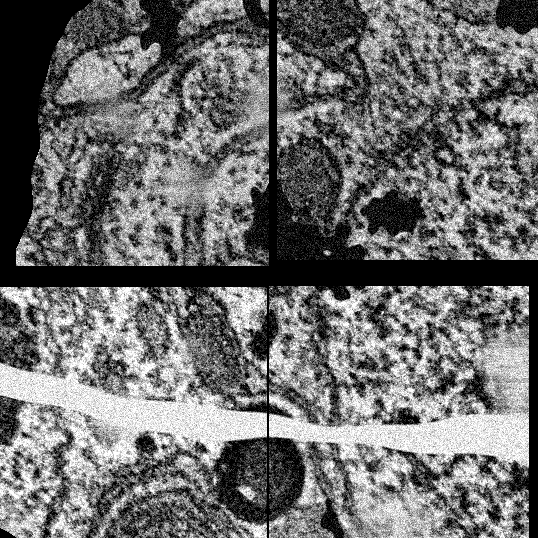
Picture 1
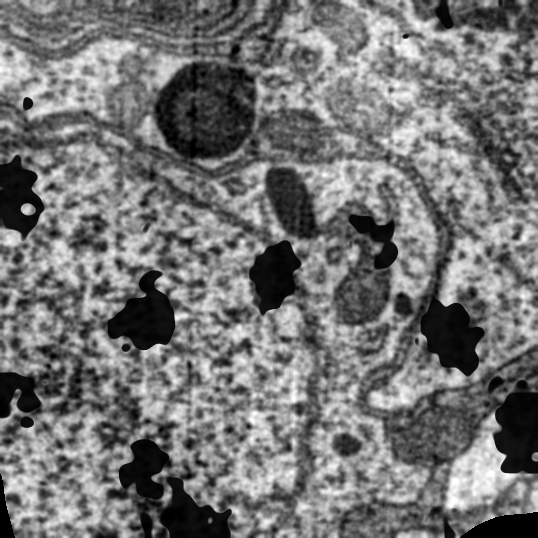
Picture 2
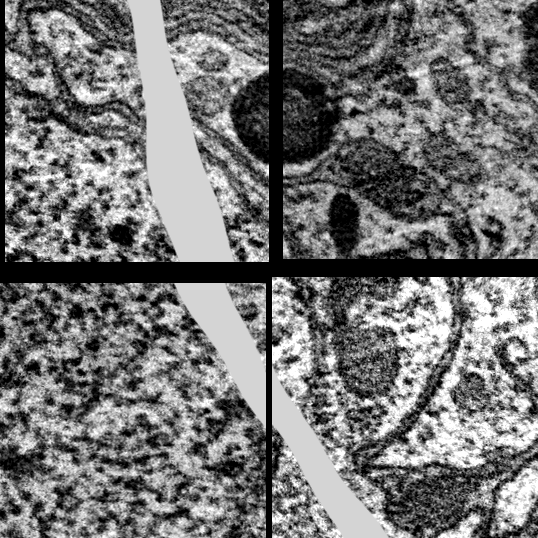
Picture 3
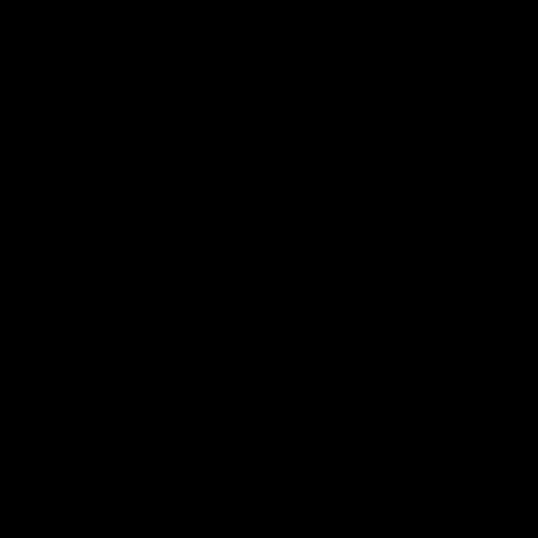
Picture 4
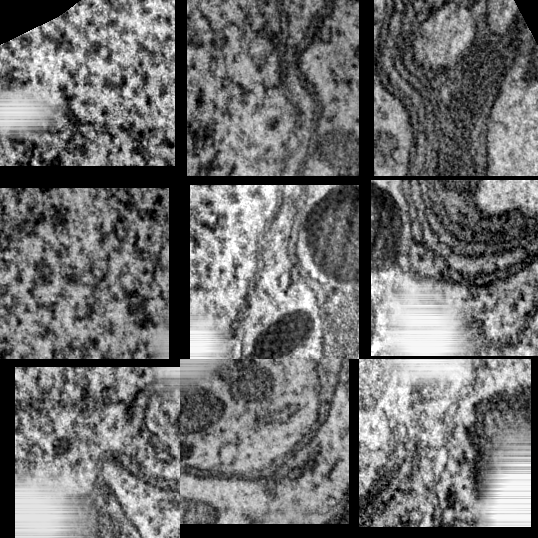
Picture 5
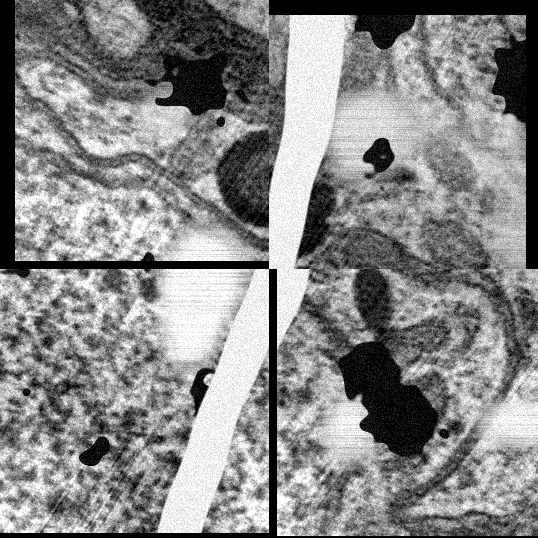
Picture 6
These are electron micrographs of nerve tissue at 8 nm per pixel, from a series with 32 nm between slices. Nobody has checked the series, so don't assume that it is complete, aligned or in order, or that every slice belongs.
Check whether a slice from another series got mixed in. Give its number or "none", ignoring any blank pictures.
none

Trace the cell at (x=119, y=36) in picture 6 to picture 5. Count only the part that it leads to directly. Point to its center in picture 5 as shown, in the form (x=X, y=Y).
(x=450, y=30)

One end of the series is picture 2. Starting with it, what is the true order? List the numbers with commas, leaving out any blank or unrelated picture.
2, 5, 6, 3, 1

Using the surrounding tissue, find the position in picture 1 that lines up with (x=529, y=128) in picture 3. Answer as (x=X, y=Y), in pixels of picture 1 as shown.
(x=68, y=317)

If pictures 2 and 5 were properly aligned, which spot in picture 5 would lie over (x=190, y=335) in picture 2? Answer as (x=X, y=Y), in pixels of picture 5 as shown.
(x=110, y=270)

